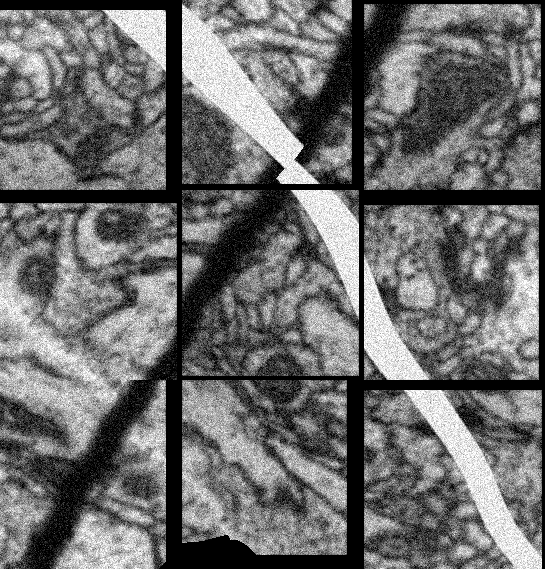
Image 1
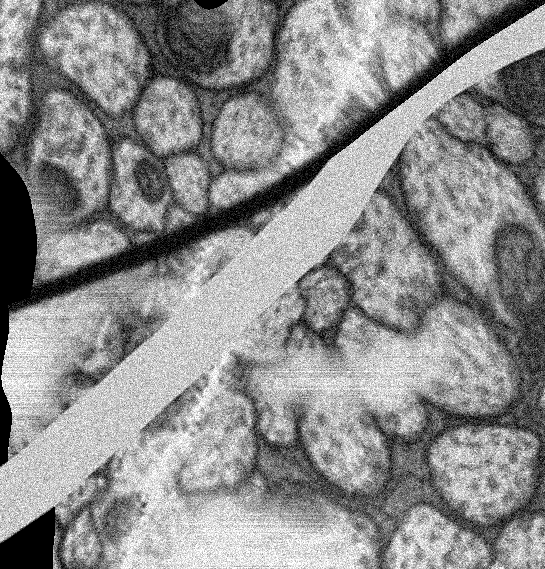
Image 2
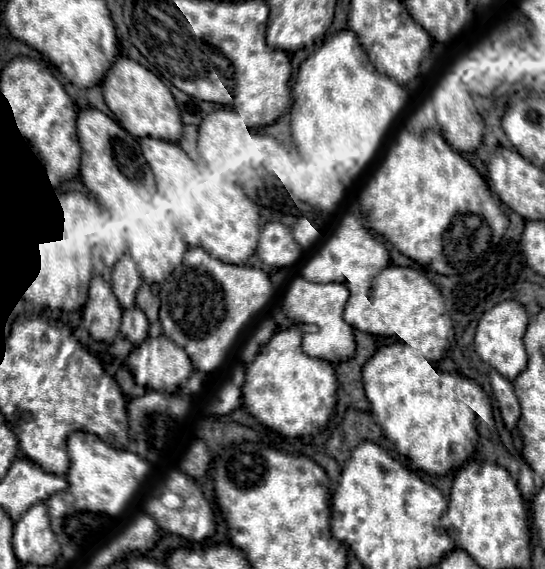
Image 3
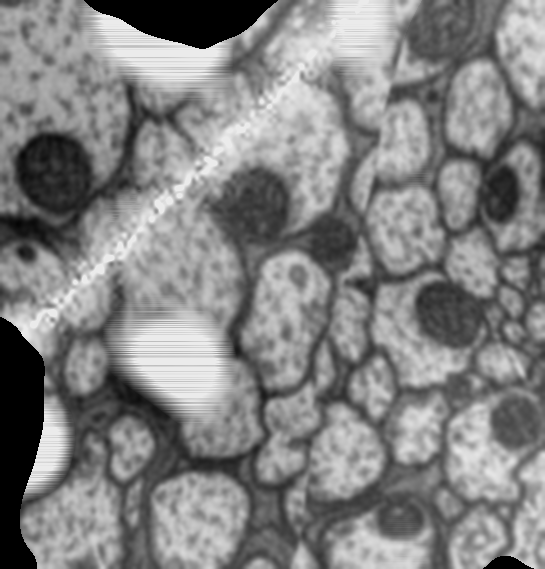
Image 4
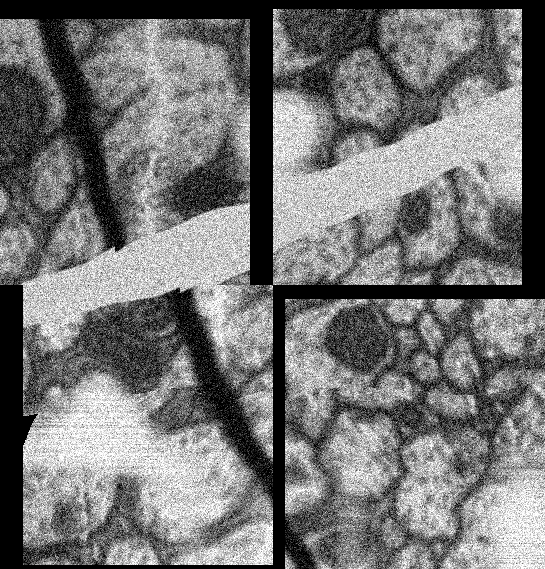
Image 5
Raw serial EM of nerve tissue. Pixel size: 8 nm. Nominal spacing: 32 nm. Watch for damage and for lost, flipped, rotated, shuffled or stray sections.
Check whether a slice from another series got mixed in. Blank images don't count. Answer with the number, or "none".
1

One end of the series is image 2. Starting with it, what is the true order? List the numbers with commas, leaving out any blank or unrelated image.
2, 4, 3, 5

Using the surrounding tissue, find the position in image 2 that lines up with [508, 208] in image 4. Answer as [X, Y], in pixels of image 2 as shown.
[145, 190]

